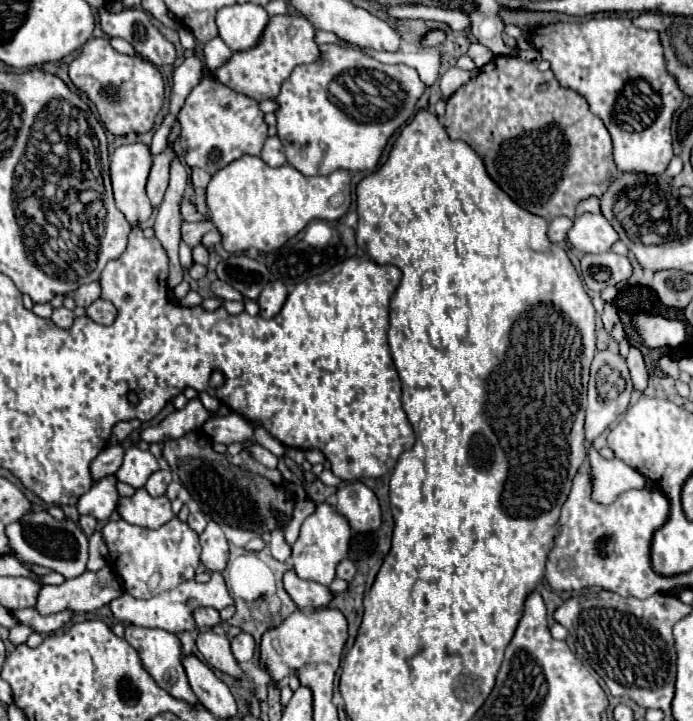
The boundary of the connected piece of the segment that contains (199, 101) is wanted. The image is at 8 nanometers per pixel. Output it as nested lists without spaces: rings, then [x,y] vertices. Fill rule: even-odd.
[[[204,77],[200,85],[192,89],[178,113],[178,123],[186,163],[210,175],[242,155],[260,155],[268,137],[268,125],[264,123],[264,113],[258,109],[258,101],[232,91],[214,77]]]

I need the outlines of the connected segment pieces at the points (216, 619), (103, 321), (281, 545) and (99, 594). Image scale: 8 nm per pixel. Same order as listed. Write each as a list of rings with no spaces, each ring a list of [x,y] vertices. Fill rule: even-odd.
[[[198,607],[192,615],[194,615],[194,621],[196,621],[196,629],[200,629],[200,631],[220,623],[220,615],[212,607]]]
[[[96,299],[88,309],[86,309],[86,315],[100,323],[100,325],[110,325],[114,319],[116,319],[116,307],[106,301],[106,299]]]
[[[278,527],[276,531],[272,531],[270,551],[272,551],[272,557],[278,561],[286,561],[290,557],[290,545],[284,539],[284,527]]]
[[[102,567],[100,571],[86,571],[82,573],[80,577],[74,577],[74,579],[66,579],[62,585],[58,587],[52,587],[52,585],[46,585],[42,587],[40,595],[38,595],[38,605],[36,609],[44,615],[50,615],[50,613],[60,613],[64,609],[70,609],[70,611],[76,611],[76,613],[90,613],[90,611],[96,611],[100,609],[102,605],[108,605],[112,599],[120,597],[124,591],[122,583],[120,583],[120,577],[112,571],[112,567]]]

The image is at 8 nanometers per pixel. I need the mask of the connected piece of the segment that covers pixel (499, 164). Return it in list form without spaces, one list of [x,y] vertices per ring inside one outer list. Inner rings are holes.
[[[494,57],[486,63],[474,79],[462,85],[446,101],[446,121],[444,127],[450,139],[466,141],[484,161],[488,175],[500,189],[522,209],[540,215],[544,219],[570,217],[574,219],[574,209],[578,201],[596,195],[600,197],[612,179],[616,179],[618,169],[612,159],[612,139],[602,119],[596,117],[582,95],[572,89],[558,85],[554,73],[538,71],[536,65],[526,63],[518,57]],[[540,83],[548,83],[548,91],[538,91]]]

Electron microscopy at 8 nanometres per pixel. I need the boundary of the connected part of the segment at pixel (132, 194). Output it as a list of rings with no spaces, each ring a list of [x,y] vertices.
[[[134,143],[130,147],[118,147],[114,151],[114,155],[110,157],[110,177],[112,177],[116,207],[124,213],[124,217],[128,219],[130,225],[140,225],[140,223],[148,221],[148,217],[152,215],[152,205],[144,191],[146,179],[150,173],[150,165],[152,165],[150,149],[142,143]]]

